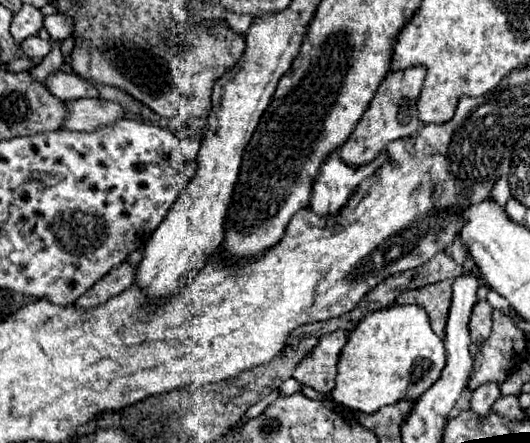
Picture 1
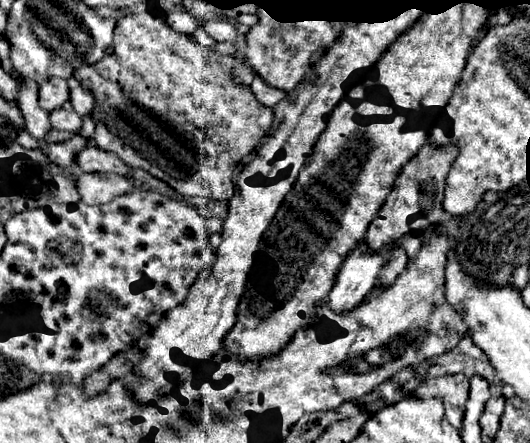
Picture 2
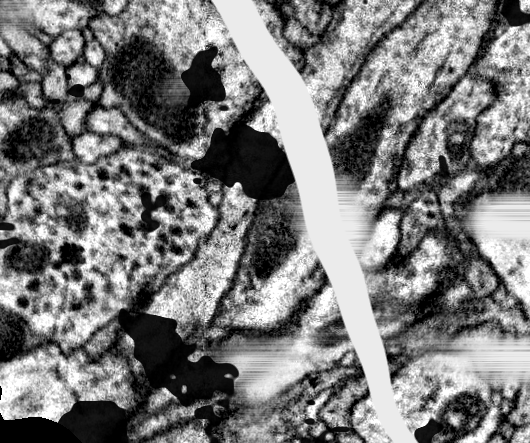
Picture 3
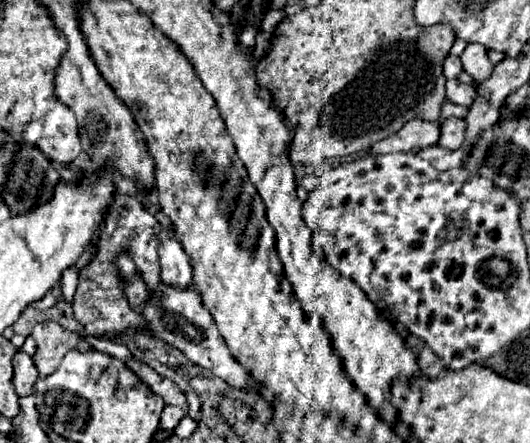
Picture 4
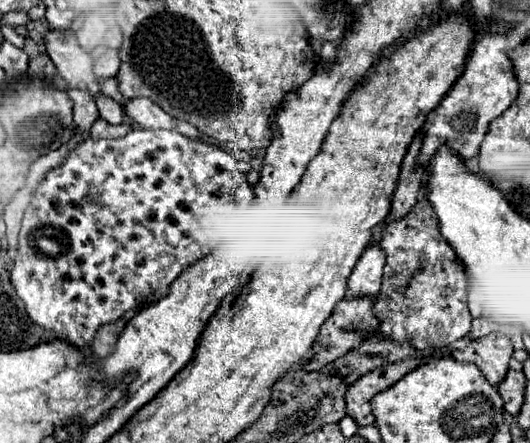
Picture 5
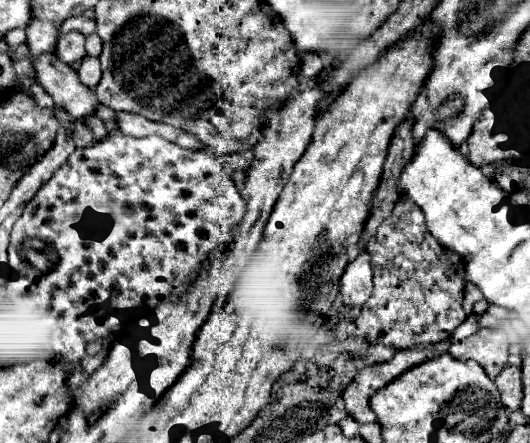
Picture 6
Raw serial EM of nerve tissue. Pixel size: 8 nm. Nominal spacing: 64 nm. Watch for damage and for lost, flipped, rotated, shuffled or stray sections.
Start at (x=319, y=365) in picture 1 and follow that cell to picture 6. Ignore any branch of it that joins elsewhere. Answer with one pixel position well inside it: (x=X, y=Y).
(x=358, y=396)

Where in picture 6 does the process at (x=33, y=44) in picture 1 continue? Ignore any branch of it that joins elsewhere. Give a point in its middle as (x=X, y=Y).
(x=90, y=74)

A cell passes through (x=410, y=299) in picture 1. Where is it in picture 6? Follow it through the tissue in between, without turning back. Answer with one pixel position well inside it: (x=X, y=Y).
(x=490, y=347)

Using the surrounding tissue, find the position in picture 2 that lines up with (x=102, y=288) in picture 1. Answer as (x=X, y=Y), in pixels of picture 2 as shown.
(x=116, y=363)

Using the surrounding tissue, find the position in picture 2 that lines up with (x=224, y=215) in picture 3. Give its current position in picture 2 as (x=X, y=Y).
(x=226, y=252)

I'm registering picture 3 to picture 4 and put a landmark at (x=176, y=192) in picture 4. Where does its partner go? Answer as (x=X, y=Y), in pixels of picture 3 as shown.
(x=378, y=184)

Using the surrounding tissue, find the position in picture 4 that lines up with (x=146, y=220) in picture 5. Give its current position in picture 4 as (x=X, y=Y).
(x=402, y=243)

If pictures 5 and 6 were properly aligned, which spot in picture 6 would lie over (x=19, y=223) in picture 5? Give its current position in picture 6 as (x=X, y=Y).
(x=7, y=237)

